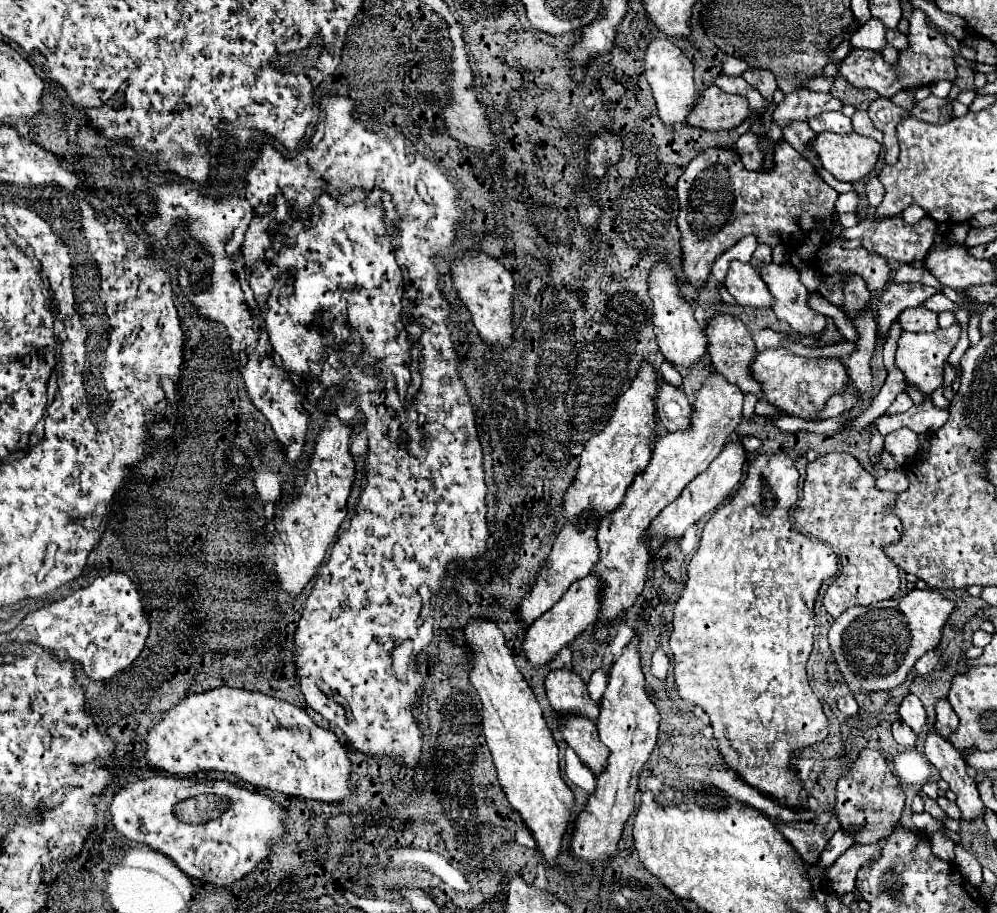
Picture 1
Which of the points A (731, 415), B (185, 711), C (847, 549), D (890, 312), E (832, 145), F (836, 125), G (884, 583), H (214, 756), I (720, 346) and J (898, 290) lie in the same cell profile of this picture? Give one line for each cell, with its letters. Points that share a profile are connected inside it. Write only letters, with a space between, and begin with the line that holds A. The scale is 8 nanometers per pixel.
A
B H
C G
D J
E
F
I

